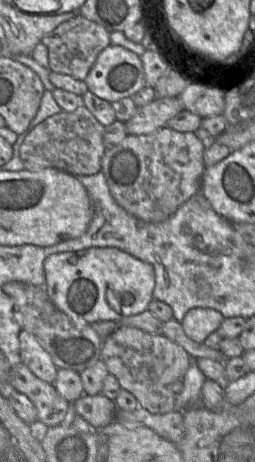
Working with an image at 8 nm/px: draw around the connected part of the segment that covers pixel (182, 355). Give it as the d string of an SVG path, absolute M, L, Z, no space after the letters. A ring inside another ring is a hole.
M121 325L103 339L100 356L108 372L117 378L121 388L134 395L139 407L153 414L165 414L176 410L177 394L171 390L171 384L183 379L189 368L190 358L185 349L164 335Z

